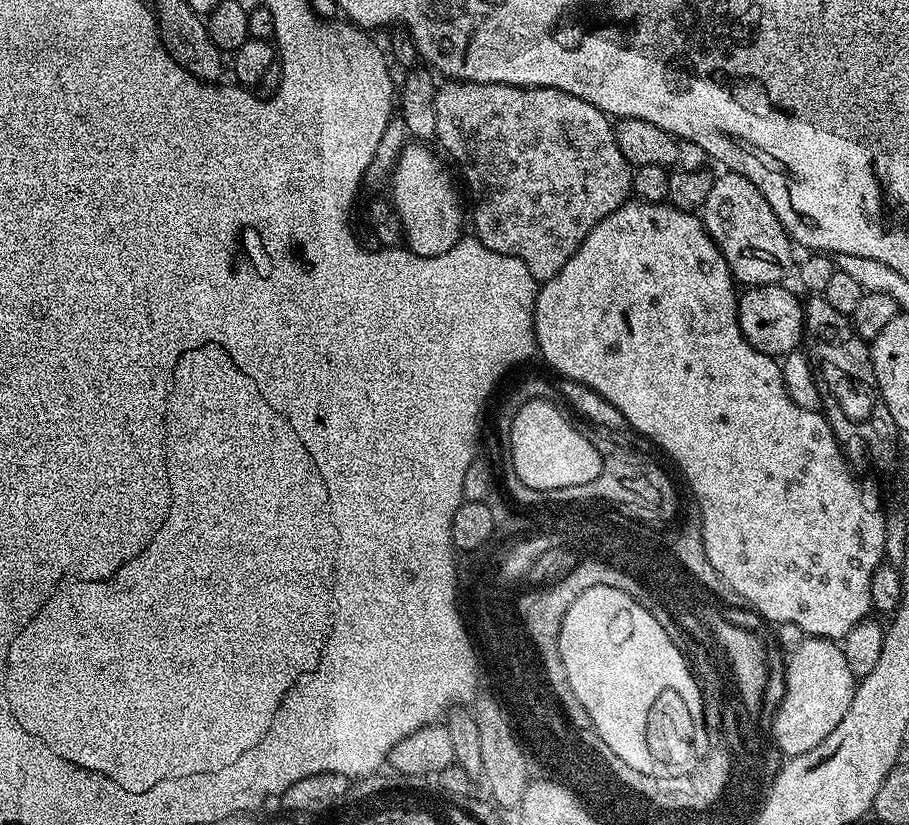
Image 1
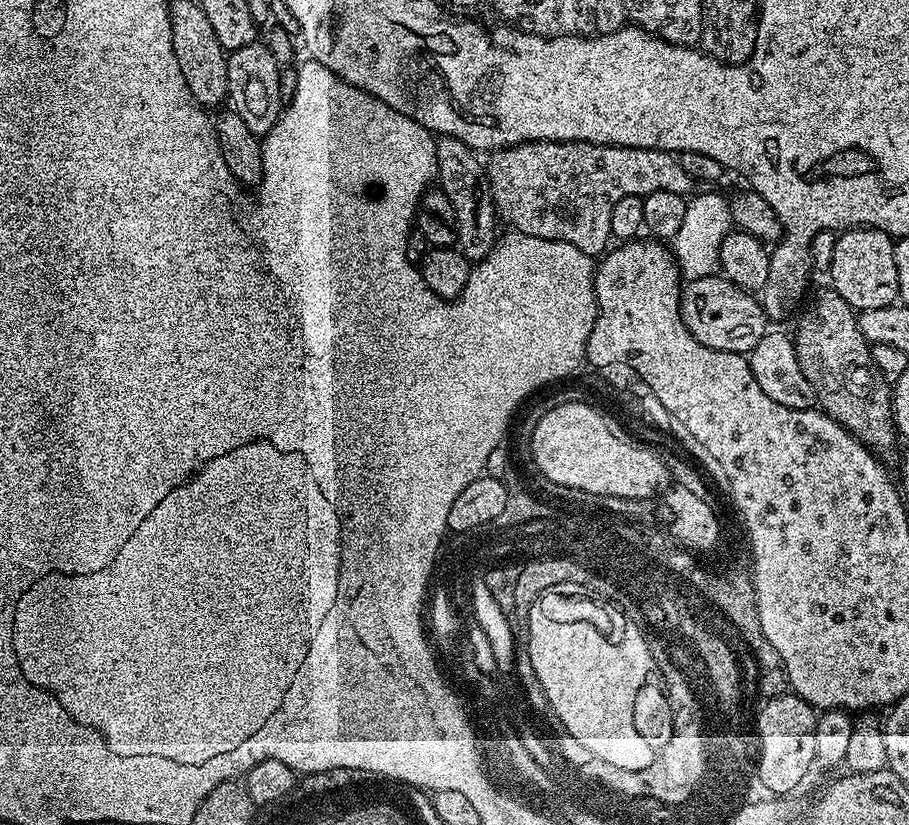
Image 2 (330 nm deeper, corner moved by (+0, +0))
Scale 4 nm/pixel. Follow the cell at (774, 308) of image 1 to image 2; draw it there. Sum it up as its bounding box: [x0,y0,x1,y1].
[680,274,770,352]

